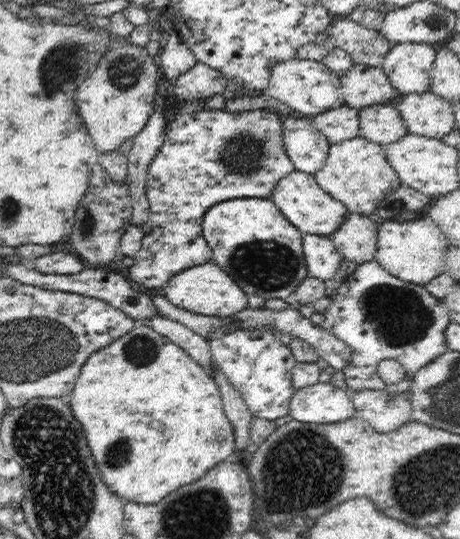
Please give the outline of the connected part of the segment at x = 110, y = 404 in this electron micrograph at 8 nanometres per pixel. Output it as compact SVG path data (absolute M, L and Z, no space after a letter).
M159 336L165 342L159 348L155 360L145 366L137 366L131 362L131 358L125 358L121 348L123 344L113 350L113 360L105 356L105 347L92 352L82 366L69 400L75 418L87 434L89 448L105 484L109 484L109 489L124 501L141 504L155 504L170 492L192 484L205 476L209 468L221 460L225 461L227 456L235 452L233 425L225 414L218 384L192 356L189 370L185 370L190 354L166 336Z

